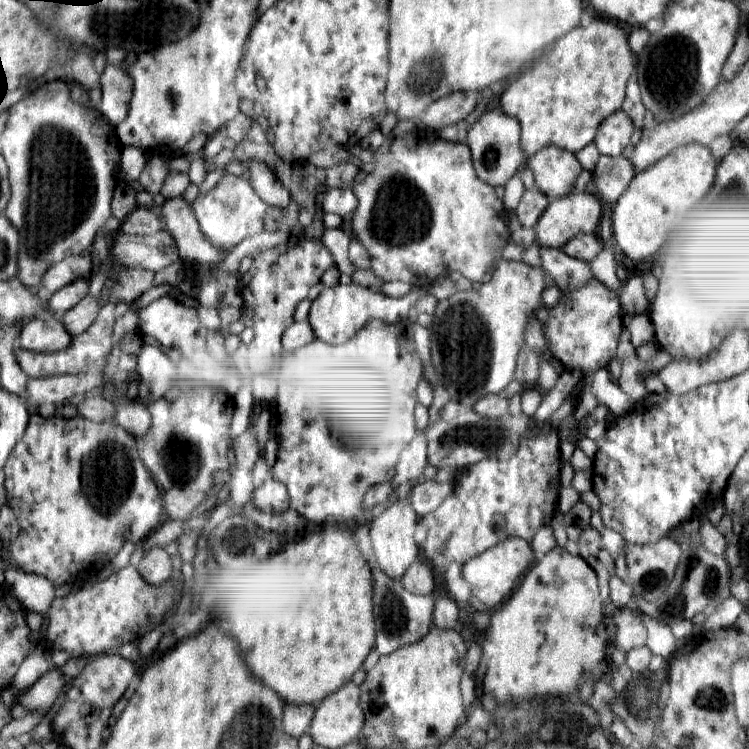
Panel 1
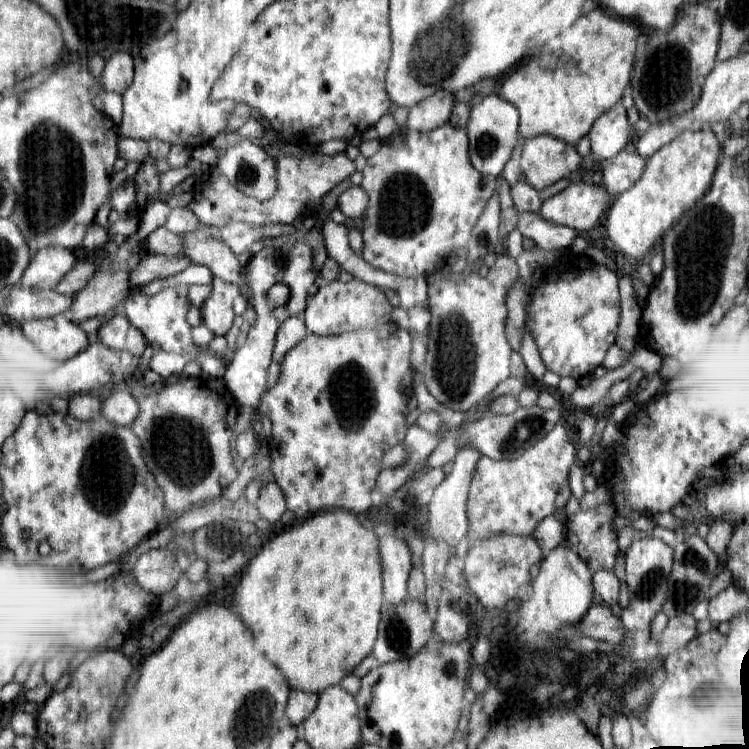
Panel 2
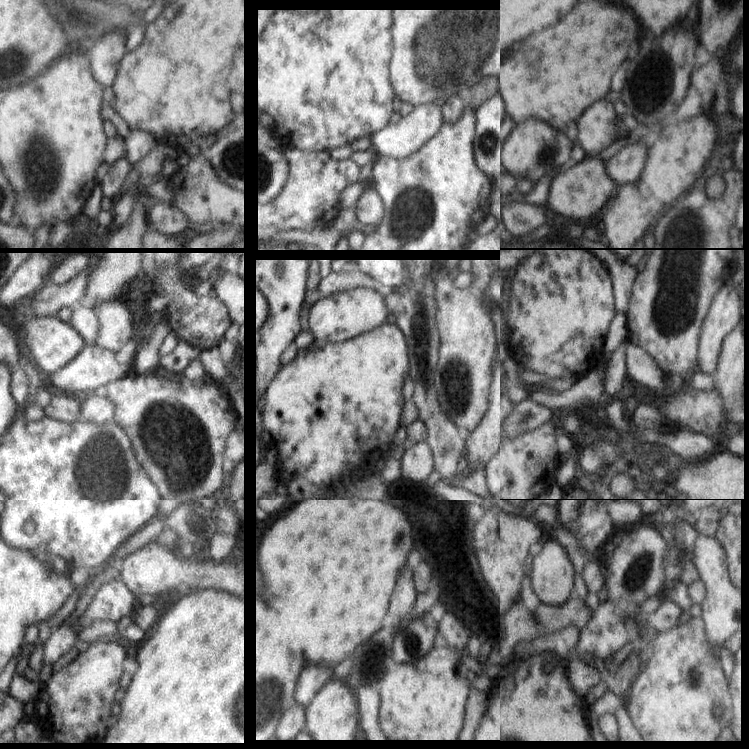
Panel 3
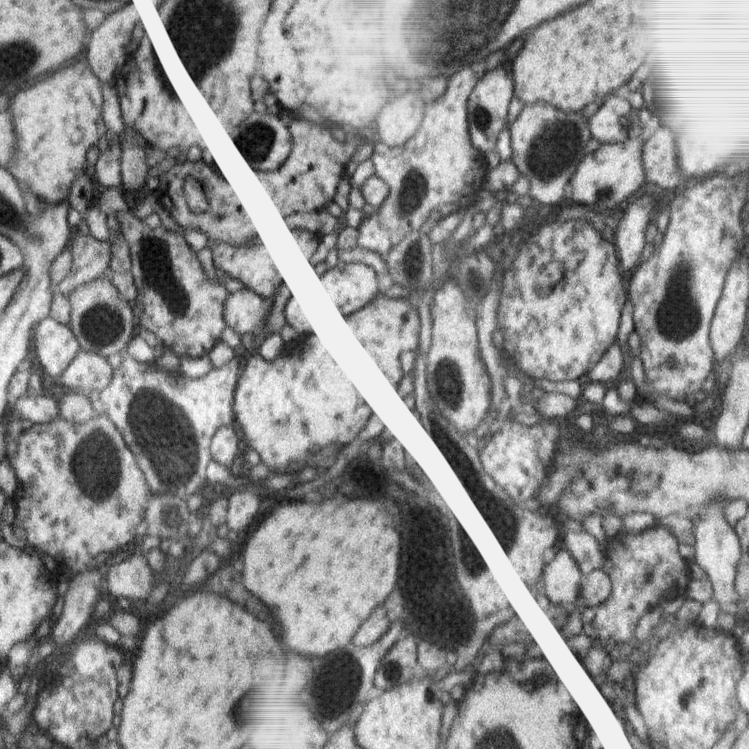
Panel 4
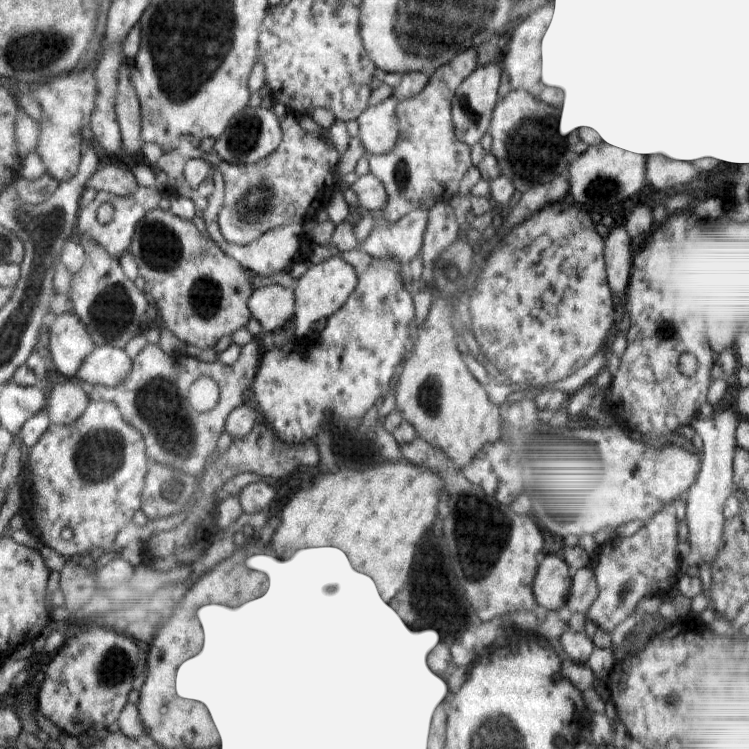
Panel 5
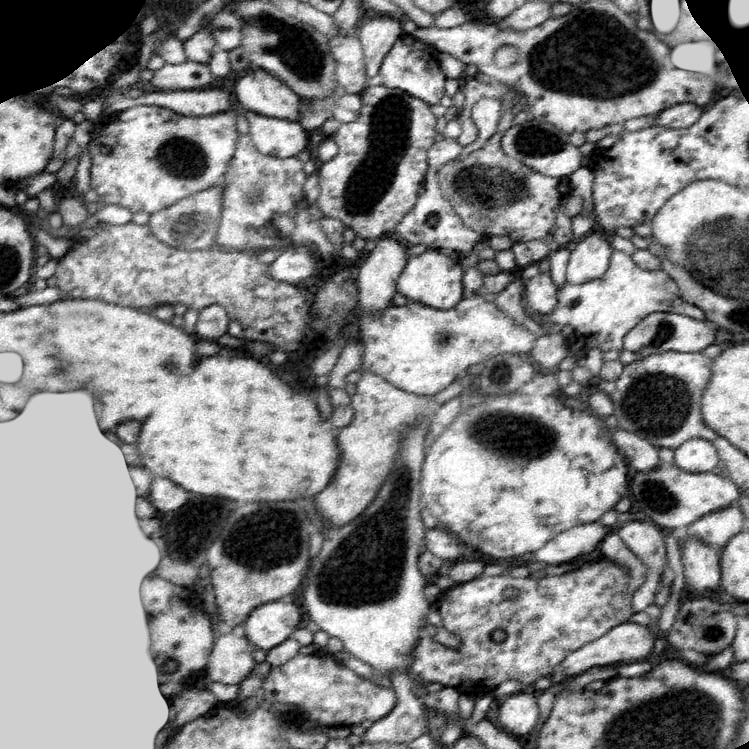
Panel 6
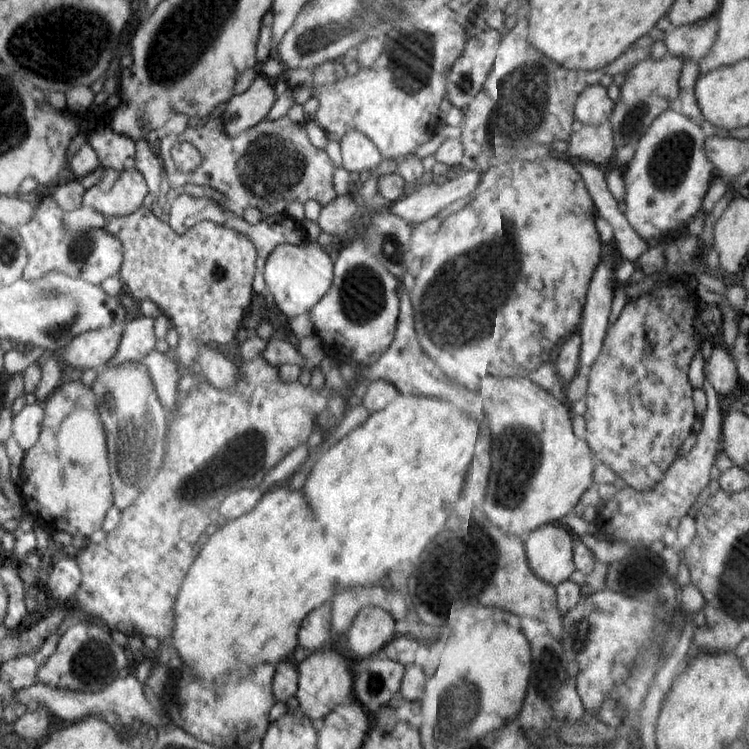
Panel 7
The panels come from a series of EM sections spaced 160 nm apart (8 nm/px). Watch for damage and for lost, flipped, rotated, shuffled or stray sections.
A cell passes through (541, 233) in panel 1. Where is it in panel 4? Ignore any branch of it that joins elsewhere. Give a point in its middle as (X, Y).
(615, 172)

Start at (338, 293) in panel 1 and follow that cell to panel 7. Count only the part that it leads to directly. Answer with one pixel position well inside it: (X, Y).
(299, 277)

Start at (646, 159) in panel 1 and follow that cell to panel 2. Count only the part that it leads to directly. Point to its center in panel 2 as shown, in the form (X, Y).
(736, 82)

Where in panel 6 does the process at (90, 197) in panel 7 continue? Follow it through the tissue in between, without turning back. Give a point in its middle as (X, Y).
(410, 67)

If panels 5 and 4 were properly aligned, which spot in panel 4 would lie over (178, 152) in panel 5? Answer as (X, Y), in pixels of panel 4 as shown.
(169, 157)

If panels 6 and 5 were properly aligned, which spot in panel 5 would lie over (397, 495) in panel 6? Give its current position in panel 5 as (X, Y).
(493, 408)

